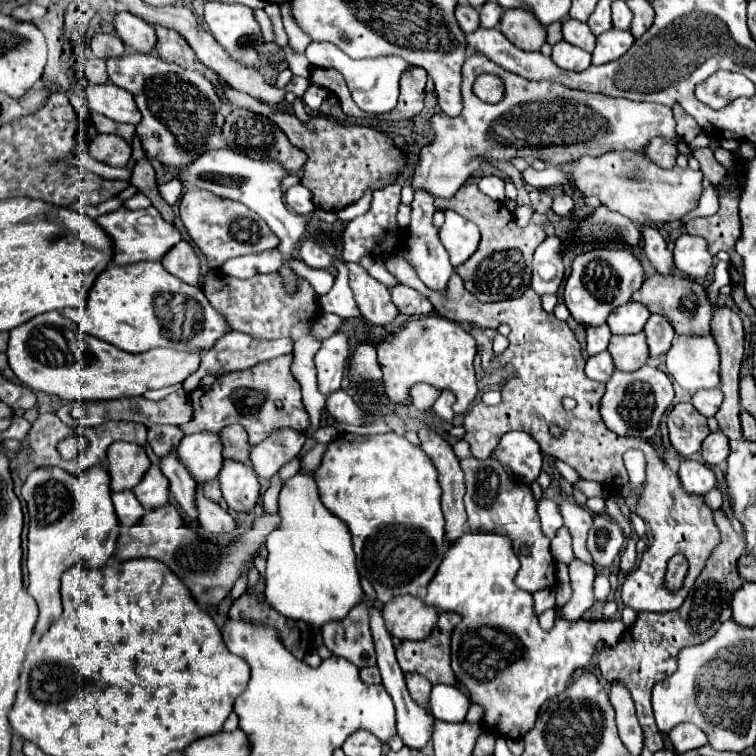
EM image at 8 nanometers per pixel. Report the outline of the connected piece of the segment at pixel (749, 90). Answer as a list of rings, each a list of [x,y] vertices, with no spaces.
[[[719,70],[713,76],[709,76],[705,82],[697,84],[695,96],[703,100],[713,110],[725,108],[731,100],[741,98],[741,96],[753,96],[755,94],[755,84],[745,78],[743,74]]]

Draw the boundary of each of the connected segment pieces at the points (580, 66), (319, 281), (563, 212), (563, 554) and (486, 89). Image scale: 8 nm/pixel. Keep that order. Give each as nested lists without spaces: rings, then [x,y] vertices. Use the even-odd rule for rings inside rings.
[[[561,40],[559,44],[553,46],[551,58],[559,68],[571,70],[571,72],[583,72],[585,68],[591,66],[591,54],[567,44],[565,40]]]
[[[291,258],[291,264],[289,264],[289,266],[291,266],[293,272],[299,272],[301,278],[307,278],[307,280],[313,284],[313,288],[317,290],[319,296],[327,294],[327,292],[331,290],[333,282],[335,282],[335,276],[333,276],[329,270],[309,268],[309,266],[307,266],[303,260],[299,260],[299,258]]]
[[[559,194],[559,196],[553,198],[553,208],[551,208],[551,210],[553,210],[557,216],[567,216],[567,214],[571,214],[573,206],[575,206],[575,202],[573,202],[571,196]]]
[[[561,528],[557,536],[551,540],[551,554],[557,562],[563,562],[563,564],[569,564],[575,558],[571,550],[571,536],[565,528]]]
[[[481,74],[475,84],[473,84],[473,92],[485,100],[485,102],[491,102],[491,104],[497,104],[497,100],[503,98],[503,80],[495,74]]]

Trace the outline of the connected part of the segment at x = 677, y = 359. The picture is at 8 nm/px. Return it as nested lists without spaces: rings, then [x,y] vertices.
[[[713,334],[675,336],[667,352],[667,372],[687,392],[719,386],[719,348]]]

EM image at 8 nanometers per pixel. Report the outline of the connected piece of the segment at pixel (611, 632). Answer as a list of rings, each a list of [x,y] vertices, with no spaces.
[[[465,532],[447,548],[439,572],[433,576],[425,596],[425,604],[439,608],[439,612],[457,612],[463,618],[451,640],[453,672],[457,680],[471,692],[471,702],[485,708],[483,722],[487,730],[511,740],[523,738],[533,728],[539,708],[567,688],[571,674],[577,668],[587,666],[599,642],[613,646],[625,630],[621,620],[565,620],[559,612],[555,614],[555,626],[551,630],[543,630],[533,608],[533,596],[515,586],[517,572],[519,560],[507,536]]]

